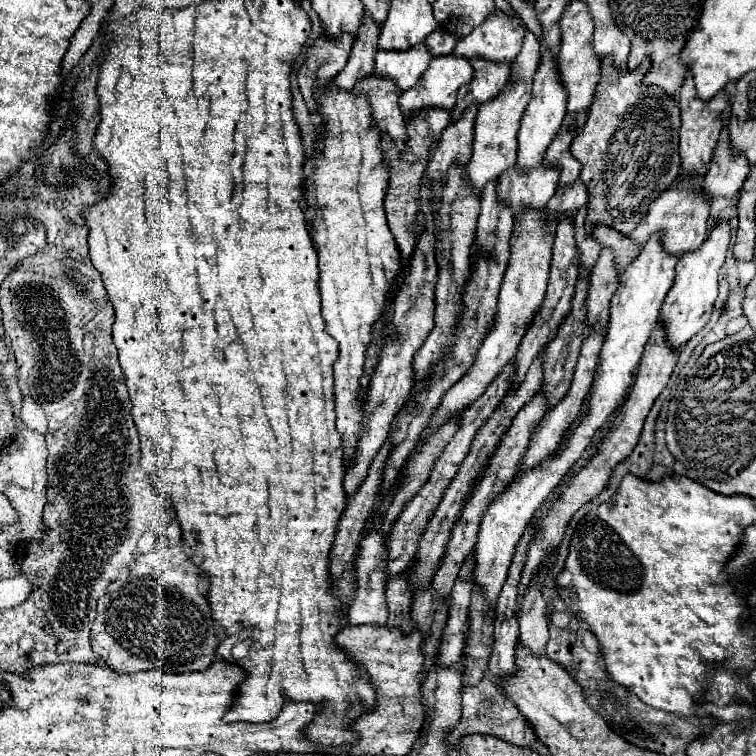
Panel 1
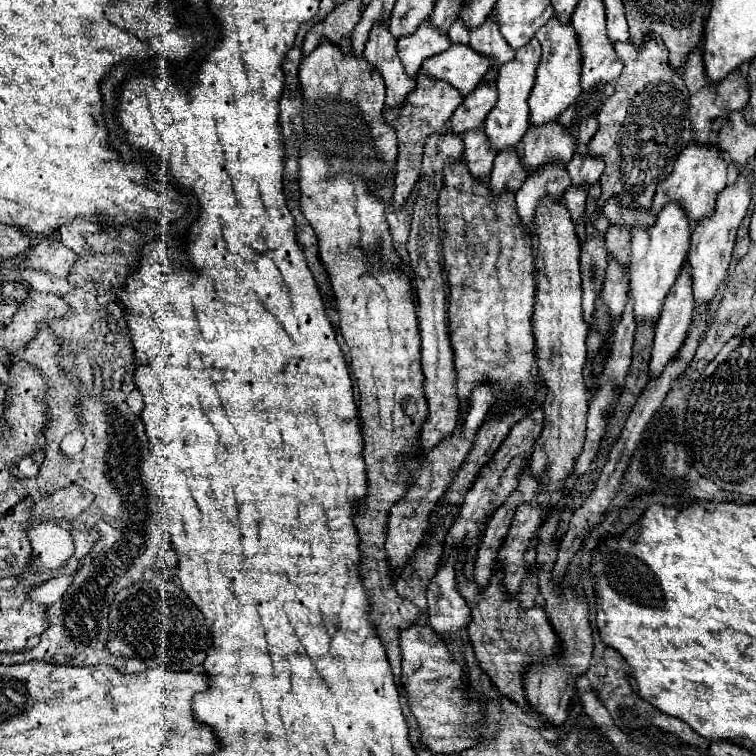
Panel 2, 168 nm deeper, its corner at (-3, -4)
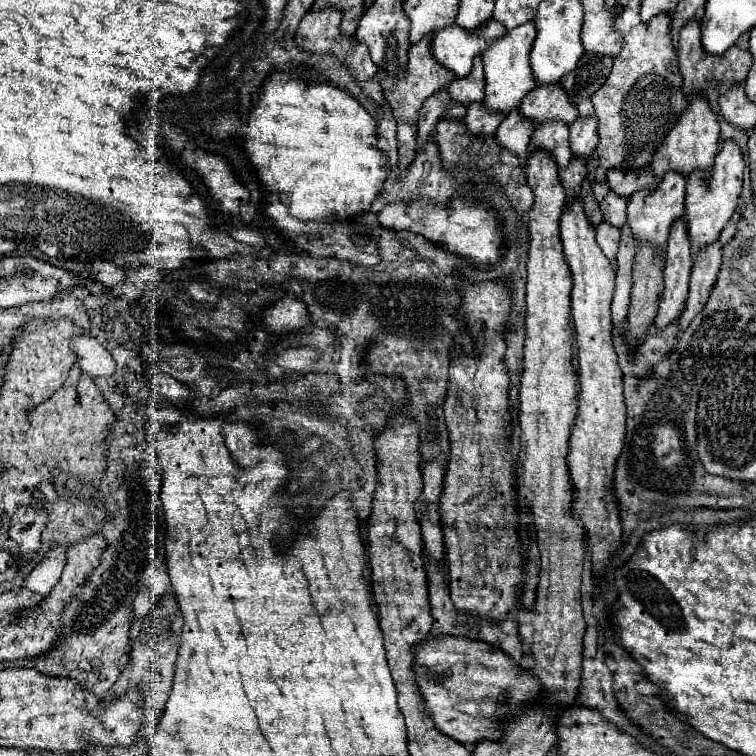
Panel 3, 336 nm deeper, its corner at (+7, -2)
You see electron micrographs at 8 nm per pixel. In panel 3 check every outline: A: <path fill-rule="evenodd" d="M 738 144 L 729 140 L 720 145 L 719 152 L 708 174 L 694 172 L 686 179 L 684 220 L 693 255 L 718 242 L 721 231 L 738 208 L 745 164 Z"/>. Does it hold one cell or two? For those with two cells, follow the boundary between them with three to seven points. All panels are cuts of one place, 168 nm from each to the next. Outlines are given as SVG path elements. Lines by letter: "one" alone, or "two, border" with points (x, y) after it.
A: one

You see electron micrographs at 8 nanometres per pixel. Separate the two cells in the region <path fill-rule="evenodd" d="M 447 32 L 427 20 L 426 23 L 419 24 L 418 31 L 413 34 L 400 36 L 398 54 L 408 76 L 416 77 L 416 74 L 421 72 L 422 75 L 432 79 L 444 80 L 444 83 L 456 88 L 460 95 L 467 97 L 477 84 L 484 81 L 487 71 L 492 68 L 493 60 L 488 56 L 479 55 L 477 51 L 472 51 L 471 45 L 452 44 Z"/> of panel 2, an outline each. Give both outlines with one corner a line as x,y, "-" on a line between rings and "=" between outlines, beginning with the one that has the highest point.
427,20
419,24
418,31
413,34
400,36
398,54
408,76
416,77
423,61
449,49
451,40
447,32
=
452,44
448,50
430,56
422,62
419,72
436,80
451,84
460,95
467,97
475,86
484,81
493,60
472,51
471,45

